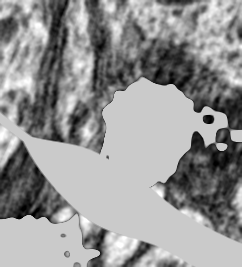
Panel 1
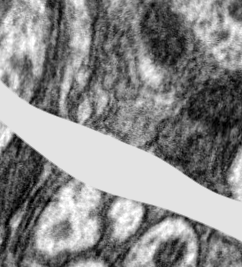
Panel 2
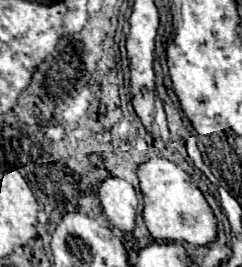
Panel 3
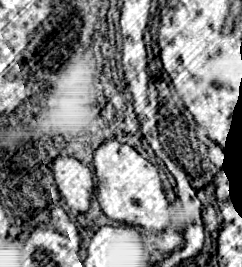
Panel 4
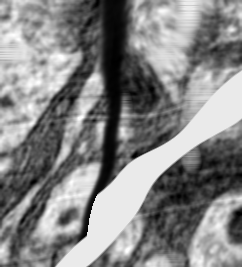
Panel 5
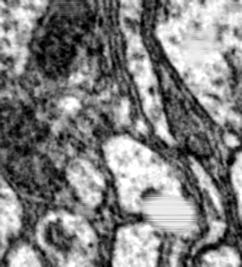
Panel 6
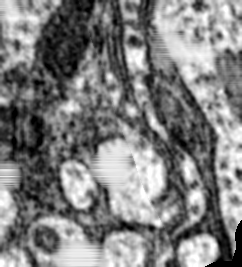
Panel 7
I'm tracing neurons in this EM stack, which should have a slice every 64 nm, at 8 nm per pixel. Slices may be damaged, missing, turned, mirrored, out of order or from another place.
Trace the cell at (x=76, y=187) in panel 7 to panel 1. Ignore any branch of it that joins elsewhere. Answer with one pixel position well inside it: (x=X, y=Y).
(x=120, y=243)

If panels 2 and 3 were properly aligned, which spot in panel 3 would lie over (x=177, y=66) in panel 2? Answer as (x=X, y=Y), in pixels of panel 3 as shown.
(x=51, y=110)

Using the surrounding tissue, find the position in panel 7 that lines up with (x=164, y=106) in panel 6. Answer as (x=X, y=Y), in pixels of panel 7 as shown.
(x=157, y=95)

